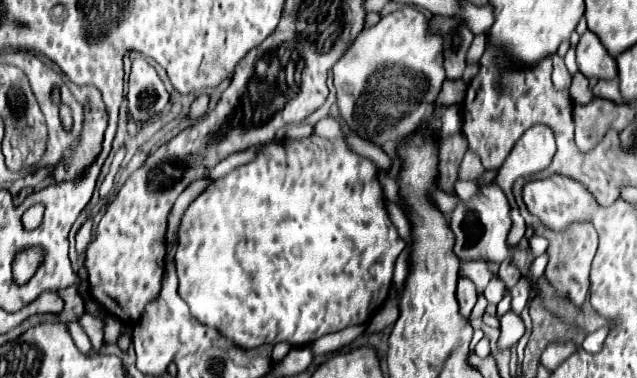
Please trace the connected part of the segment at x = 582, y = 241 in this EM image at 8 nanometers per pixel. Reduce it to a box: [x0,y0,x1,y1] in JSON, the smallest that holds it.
[514,179,598,307]

